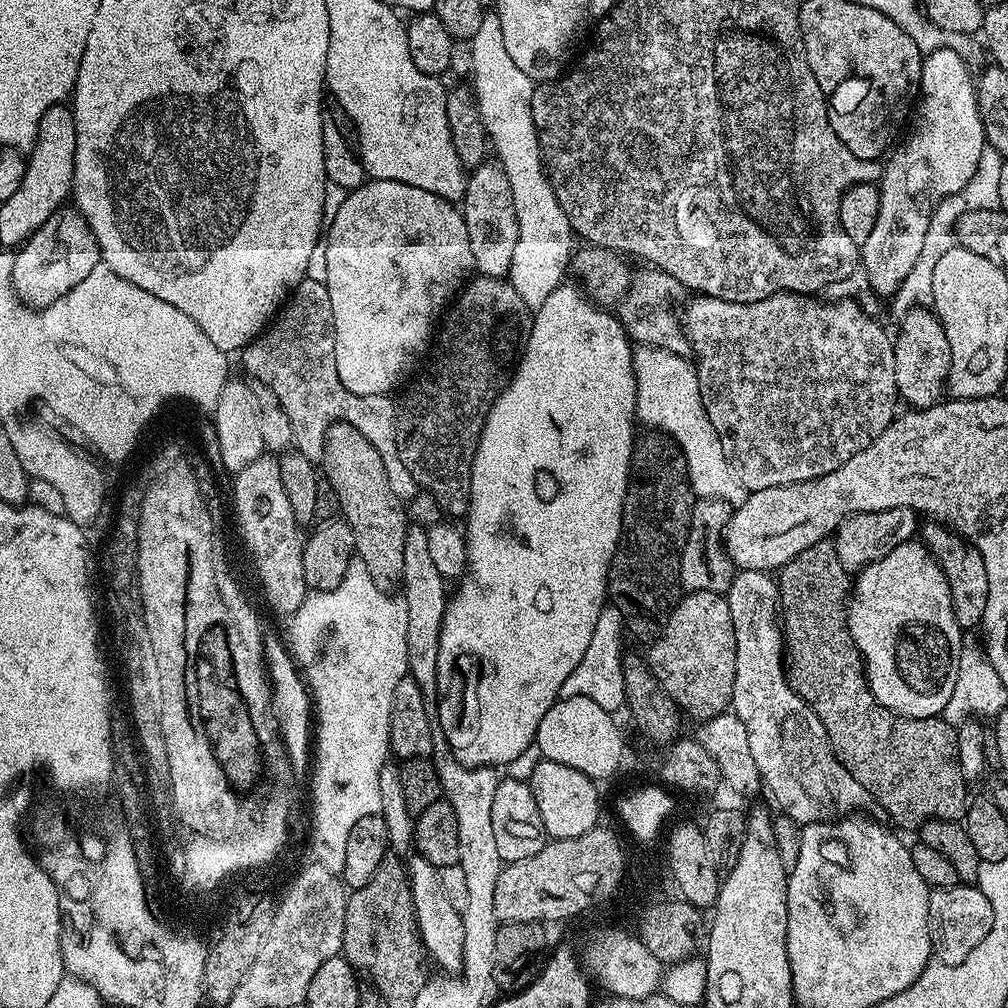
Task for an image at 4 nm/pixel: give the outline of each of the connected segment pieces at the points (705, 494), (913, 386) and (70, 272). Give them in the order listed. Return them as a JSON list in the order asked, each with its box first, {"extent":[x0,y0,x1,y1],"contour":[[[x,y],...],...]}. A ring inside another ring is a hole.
[{"extent":[633,346,742,502],"contour":[[[640,346],[633,351],[634,378],[636,379],[636,419],[641,425],[661,428],[682,450],[688,467],[688,480],[697,497],[706,500],[736,502],[742,492],[734,486],[732,467],[722,454],[718,430],[706,414],[695,363],[687,355],[679,356],[665,348]]]},{"extent":[892,306,952,409],"contour":[[[924,306],[903,313],[901,320],[904,321],[900,324],[900,337],[897,335],[892,345],[896,363],[896,390],[899,399],[903,403],[905,400],[913,409],[930,408],[941,403],[946,392],[948,371],[952,365],[948,331],[940,325],[940,318],[935,311]]]},{"extent":[12,206,101,310],"contour":[[[61,206],[19,246],[12,257],[12,289],[33,310],[58,302],[82,278],[90,278],[90,270],[101,264],[100,247],[84,217],[72,206]]]}]

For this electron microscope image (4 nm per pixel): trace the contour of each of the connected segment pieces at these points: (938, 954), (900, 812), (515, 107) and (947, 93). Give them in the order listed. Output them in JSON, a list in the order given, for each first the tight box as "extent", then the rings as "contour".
[{"extent":[928,884,994,964],"contour":[[[955,884],[952,888],[933,888],[928,894],[928,921],[932,935],[932,955],[943,964],[961,964],[990,934],[994,922],[992,901],[978,886]]]},{"extent":[778,539,970,830],"contour":[[[831,539],[823,540],[814,546],[810,546],[810,550],[802,550],[802,554],[798,554],[798,558],[794,558],[788,564],[785,564],[783,568],[779,569],[778,612],[782,617],[782,635],[784,637],[788,682],[792,685],[792,689],[794,689],[807,704],[811,704],[812,708],[818,714],[818,718],[822,722],[822,726],[828,735],[832,753],[836,755],[837,760],[842,762],[842,766],[846,766],[846,770],[850,770],[850,774],[854,778],[858,778],[858,782],[862,782],[862,786],[866,786],[866,790],[872,795],[873,801],[875,801],[877,805],[880,803],[881,808],[885,814],[893,820],[891,823],[895,825],[897,829],[912,828],[912,830],[918,830],[928,820],[963,821],[964,811],[968,808],[968,801],[970,799],[970,791],[968,792],[970,784],[964,780],[962,766],[959,765],[957,725],[947,724],[940,716],[931,716],[930,718],[899,716],[898,713],[892,712],[889,708],[882,706],[876,701],[874,694],[870,690],[868,678],[864,671],[864,657],[860,655],[860,651],[854,642],[854,638],[850,634],[850,626],[848,625],[848,605],[850,603],[853,587],[853,577],[842,566],[842,562],[838,562],[838,550]]]},{"extent":[470,10,574,309],"contour":[[[495,10],[485,11],[482,23],[478,25],[478,34],[470,42],[472,48],[472,84],[471,91],[476,98],[476,106],[488,133],[491,151],[495,159],[504,168],[506,178],[510,178],[510,190],[514,194],[514,210],[518,218],[518,240],[514,246],[514,258],[510,262],[507,279],[518,290],[522,302],[530,309],[538,309],[552,291],[565,279],[570,268],[570,257],[574,251],[574,233],[562,206],[558,206],[558,198],[552,189],[552,181],[544,171],[544,162],[540,159],[540,139],[532,117],[532,89],[534,82],[510,58],[506,51],[506,42],[502,42],[502,22]]]},{"extent":[870,46,986,289],"contour":[[[951,46],[936,48],[924,56],[916,129],[900,149],[897,147],[887,157],[888,164],[886,160],[883,165],[878,181],[880,210],[870,241],[871,247],[881,248],[896,263],[893,289],[900,288],[903,277],[914,270],[922,242],[926,242],[933,209],[943,200],[959,197],[976,173],[986,147],[976,85],[974,72],[972,76],[967,62]]]}]

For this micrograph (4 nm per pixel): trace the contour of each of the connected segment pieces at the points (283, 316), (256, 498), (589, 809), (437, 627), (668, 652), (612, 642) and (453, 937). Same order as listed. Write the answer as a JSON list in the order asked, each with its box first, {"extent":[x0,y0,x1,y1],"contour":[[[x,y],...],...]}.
[{"extent":[238,279,418,502],"contour":[[[303,279],[292,289],[287,300],[277,311],[268,327],[247,344],[239,353],[238,359],[244,368],[257,381],[257,385],[268,388],[282,402],[282,410],[286,410],[286,418],[290,418],[292,438],[295,451],[305,459],[316,462],[324,454],[324,435],[332,424],[341,422],[354,426],[360,431],[378,454],[382,454],[382,466],[386,466],[386,478],[390,482],[390,490],[394,490],[396,499],[408,502],[418,489],[410,470],[402,466],[402,458],[398,458],[398,442],[396,441],[396,404],[391,395],[355,396],[338,378],[338,366],[334,362],[334,314],[330,310],[330,294],[322,281]]]},{"extent":[232,454,310,618],"contour":[[[272,454],[254,458],[250,466],[235,473],[234,480],[236,485],[232,488],[232,496],[236,499],[236,520],[240,523],[244,544],[252,555],[260,588],[274,611],[281,612],[284,618],[291,617],[302,606],[310,589],[302,574],[302,528],[296,524],[289,499],[286,498],[279,459]]]},{"extent":[530,758,600,840],"contour":[[[541,758],[538,766],[534,766],[534,774],[530,781],[534,802],[538,802],[538,810],[542,814],[544,831],[553,840],[562,838],[578,838],[578,834],[586,834],[586,830],[597,827],[600,816],[600,792],[596,789],[597,781],[580,773],[570,766]]]},{"extent":[402,527,450,690],"contour":[[[409,527],[406,546],[402,546],[402,599],[409,615],[406,626],[406,654],[408,655],[408,675],[425,690],[435,689],[438,682],[438,642],[442,630],[442,618],[450,599],[449,589],[442,574],[438,574],[430,558],[426,543],[427,527]]]},{"extent":[646,592,736,722],"contour":[[[690,592],[676,601],[662,634],[651,641],[646,659],[652,668],[654,678],[668,691],[668,696],[681,713],[690,715],[696,722],[714,718],[729,711],[734,694],[734,670],[736,669],[736,639],[734,638],[734,618],[730,618],[728,597],[722,592]]]},{"extent":[560,604,625,713],"contour":[[[606,604],[598,616],[598,623],[594,626],[593,637],[586,646],[586,652],[582,656],[582,661],[574,668],[570,677],[566,678],[560,687],[560,695],[566,697],[586,697],[592,698],[604,710],[617,713],[618,708],[622,708],[625,703],[625,686],[623,670],[624,640],[625,635],[624,616],[616,607]]]},{"extent":[407,854,464,974],"contour":[[[419,854],[407,857],[408,885],[412,891],[416,930],[420,933],[420,942],[424,951],[445,973],[456,974],[464,966],[464,918],[461,909],[454,906],[450,894],[442,886],[440,869],[434,867]]]}]

